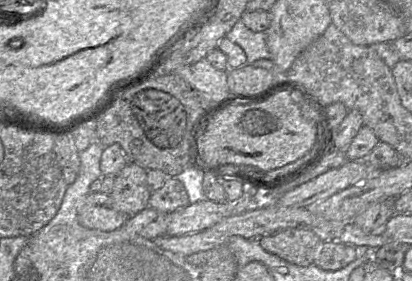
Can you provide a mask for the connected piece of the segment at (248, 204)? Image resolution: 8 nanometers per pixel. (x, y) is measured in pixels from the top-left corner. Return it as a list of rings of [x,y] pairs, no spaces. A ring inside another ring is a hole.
[[[246,189],[244,195],[237,201],[227,201],[224,203],[216,203],[210,200],[202,200],[196,203],[189,203],[187,206],[180,208],[176,211],[173,211],[166,216],[166,234],[169,236],[181,236],[185,234],[190,233],[196,233],[200,231],[204,231],[206,229],[211,228],[218,222],[220,222],[222,219],[241,214],[249,209],[256,209],[258,207],[255,207],[255,199],[253,199],[252,196],[246,194]]]

